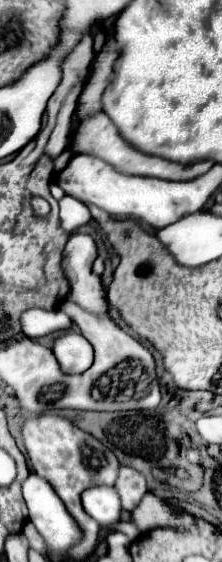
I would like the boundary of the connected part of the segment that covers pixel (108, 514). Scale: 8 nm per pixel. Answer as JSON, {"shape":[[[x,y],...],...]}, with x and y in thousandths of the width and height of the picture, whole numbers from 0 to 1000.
{"shape":[[[514,865],[396,868],[387,875],[369,875],[369,900],[423,925],[441,925],[468,936],[541,925],[550,900]]]}

